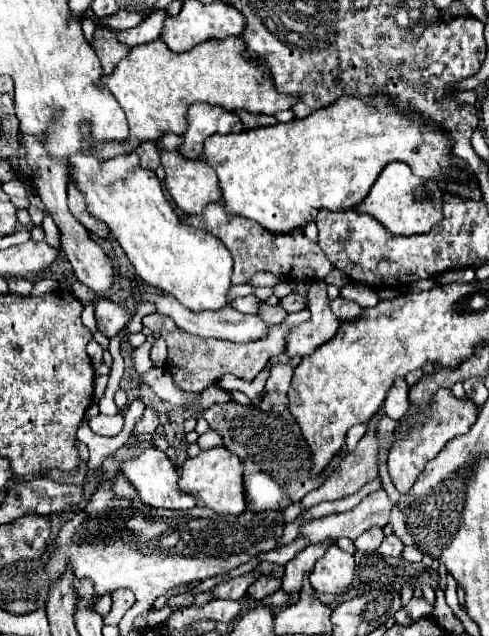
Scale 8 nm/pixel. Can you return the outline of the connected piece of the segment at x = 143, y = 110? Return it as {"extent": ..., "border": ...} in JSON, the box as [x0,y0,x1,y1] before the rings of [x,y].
{"extent":[92,36,298,160],"border":[[[242,36],[208,40],[182,54],[172,52],[160,38],[134,46],[110,76],[100,78],[100,84],[114,94],[126,112],[129,127],[128,140],[102,144],[92,152],[100,160],[129,154],[142,142],[158,140],[162,134],[184,134],[186,114],[194,102],[218,104],[226,110],[246,110],[250,114],[274,114],[288,110],[298,102],[298,96],[280,94],[274,88],[274,82],[270,82],[270,70],[248,56]]]}

